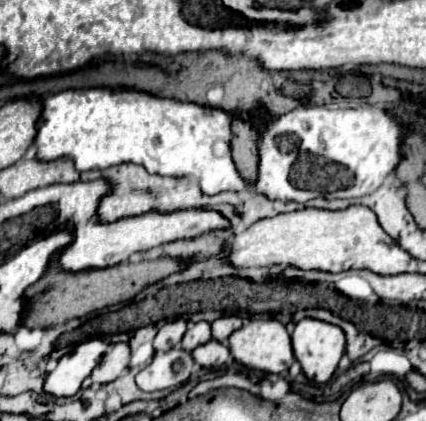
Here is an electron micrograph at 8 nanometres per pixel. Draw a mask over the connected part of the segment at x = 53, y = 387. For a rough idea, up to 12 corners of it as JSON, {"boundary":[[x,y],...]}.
{"boundary":[[82,341],[48,373],[44,391],[72,397],[106,353],[106,341]]}

